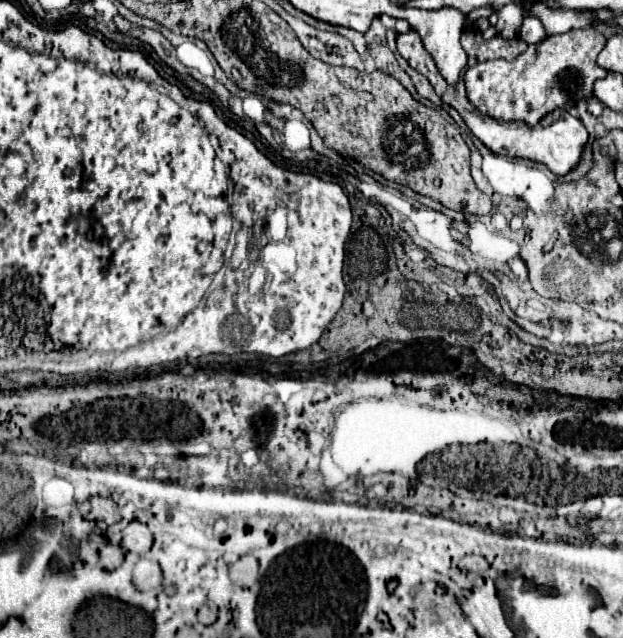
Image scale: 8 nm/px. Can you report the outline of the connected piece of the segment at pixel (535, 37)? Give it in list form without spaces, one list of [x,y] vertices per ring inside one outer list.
[[[524,19],[518,37],[522,41],[526,41],[528,45],[532,45],[532,43],[540,43],[546,37],[546,31],[544,31],[542,23],[538,23],[538,19]]]

